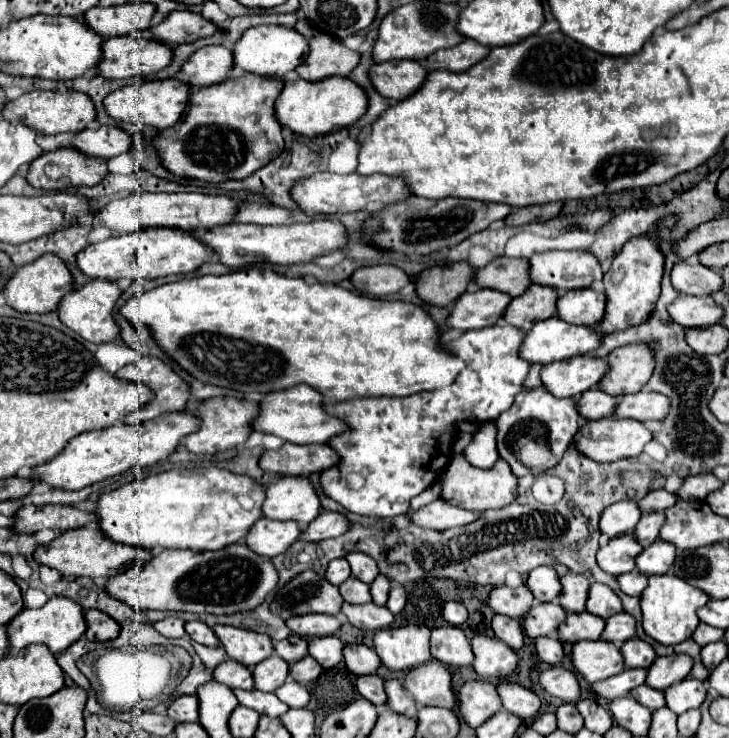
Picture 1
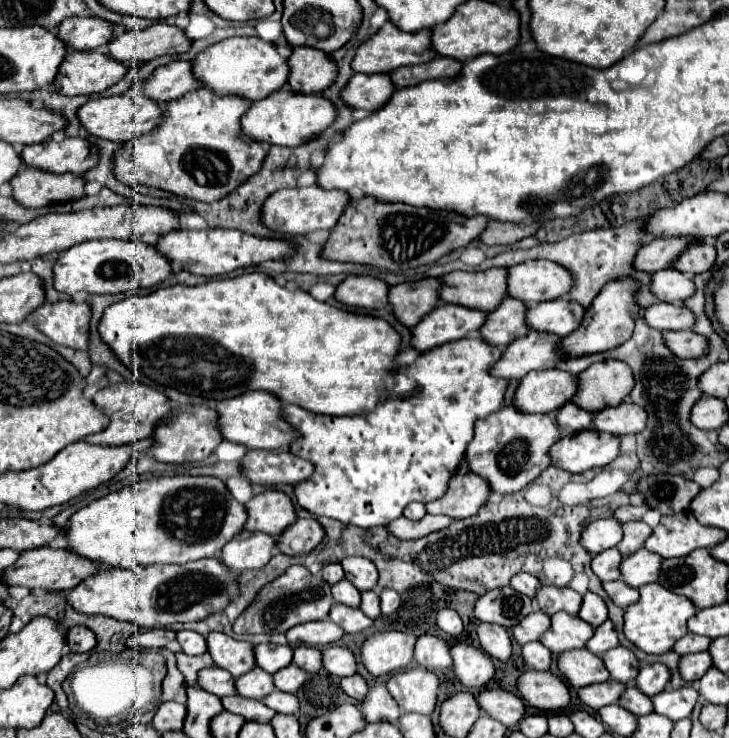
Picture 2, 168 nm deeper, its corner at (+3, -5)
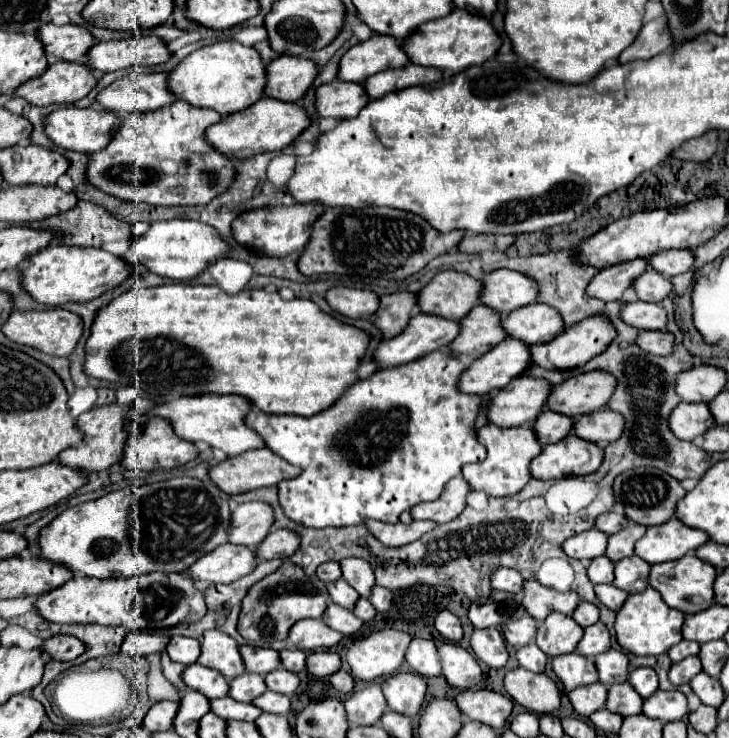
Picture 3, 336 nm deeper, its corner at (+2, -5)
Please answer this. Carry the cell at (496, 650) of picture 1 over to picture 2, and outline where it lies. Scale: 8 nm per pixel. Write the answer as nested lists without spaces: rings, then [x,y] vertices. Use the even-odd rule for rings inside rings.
[[[466,642],[454,644],[452,658],[454,658],[454,672],[466,688],[482,688],[496,674],[494,660],[486,656],[484,650],[472,644]]]

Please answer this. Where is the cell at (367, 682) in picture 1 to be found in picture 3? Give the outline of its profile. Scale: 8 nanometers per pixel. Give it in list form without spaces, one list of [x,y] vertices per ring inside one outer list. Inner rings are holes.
[[[337,670],[335,674],[331,674],[329,676],[329,682],[331,682],[331,686],[335,690],[339,690],[343,694],[349,694],[353,690],[353,678],[351,678],[351,674],[347,674],[343,670]]]

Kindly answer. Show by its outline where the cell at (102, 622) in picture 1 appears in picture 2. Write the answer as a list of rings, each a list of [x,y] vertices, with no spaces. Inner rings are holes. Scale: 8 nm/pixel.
[[[74,626],[74,628],[70,628],[66,640],[68,640],[70,652],[90,652],[98,644],[96,634],[90,628],[86,628],[86,626]]]

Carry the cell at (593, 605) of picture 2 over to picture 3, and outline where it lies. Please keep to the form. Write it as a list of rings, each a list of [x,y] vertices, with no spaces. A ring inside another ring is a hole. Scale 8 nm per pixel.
[[[581,600],[579,606],[577,606],[575,612],[573,612],[573,620],[575,620],[579,626],[587,628],[587,626],[599,622],[599,608],[597,608],[595,604],[589,604],[589,602],[583,602],[583,600]]]

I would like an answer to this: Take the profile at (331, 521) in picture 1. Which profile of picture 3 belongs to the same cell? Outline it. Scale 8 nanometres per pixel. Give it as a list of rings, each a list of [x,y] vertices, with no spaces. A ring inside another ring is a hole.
[[[271,530],[267,538],[255,548],[255,554],[259,560],[271,560],[271,558],[289,558],[295,554],[299,546],[299,536],[291,530]]]

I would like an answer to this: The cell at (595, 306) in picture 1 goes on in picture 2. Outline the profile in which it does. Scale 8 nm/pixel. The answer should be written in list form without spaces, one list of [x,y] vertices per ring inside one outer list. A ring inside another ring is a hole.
[[[558,298],[550,302],[538,302],[536,306],[528,308],[526,322],[532,330],[552,332],[564,338],[566,334],[572,334],[584,320],[586,308],[574,300]]]

